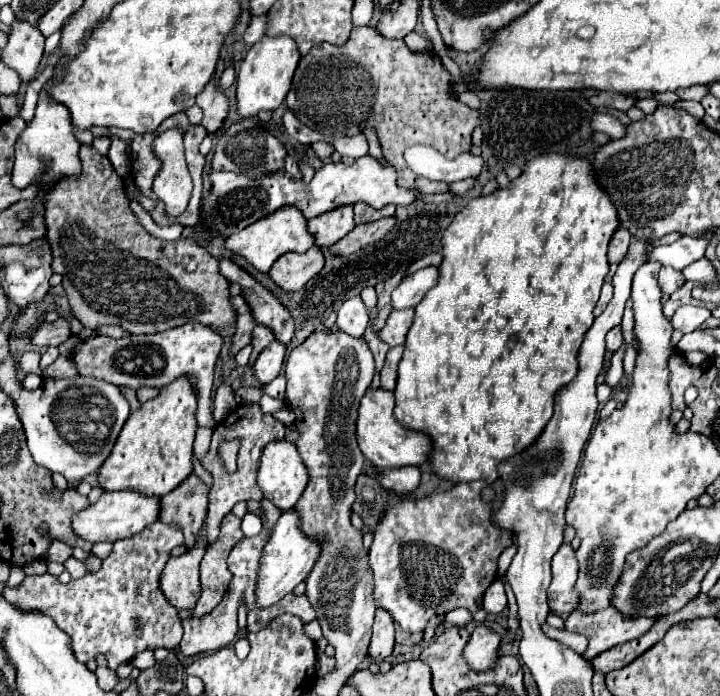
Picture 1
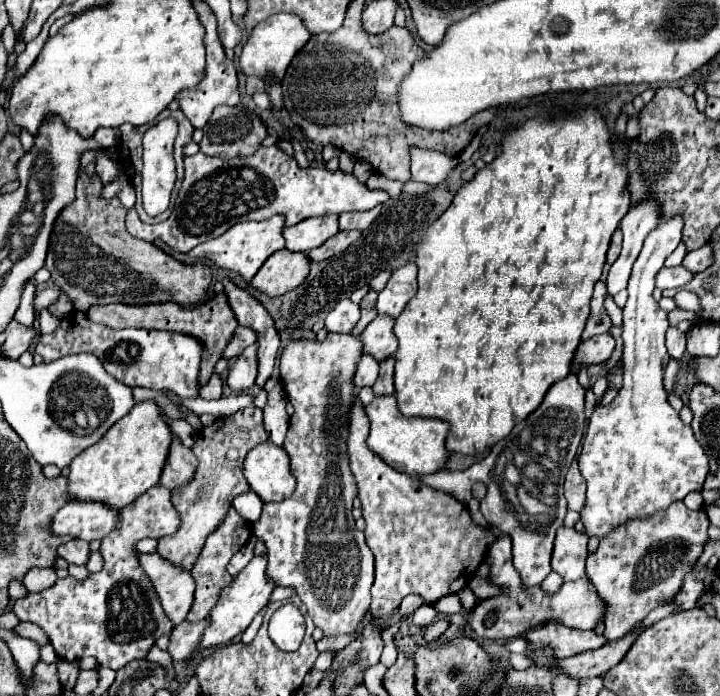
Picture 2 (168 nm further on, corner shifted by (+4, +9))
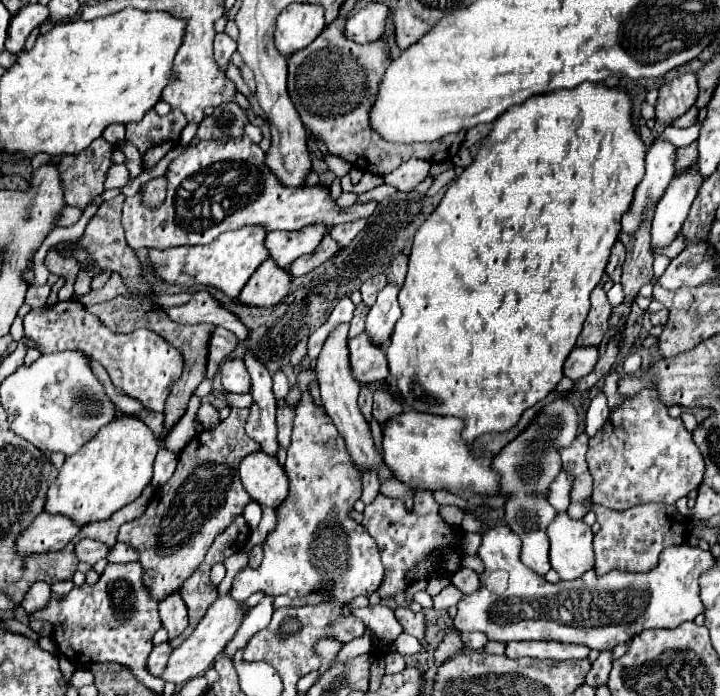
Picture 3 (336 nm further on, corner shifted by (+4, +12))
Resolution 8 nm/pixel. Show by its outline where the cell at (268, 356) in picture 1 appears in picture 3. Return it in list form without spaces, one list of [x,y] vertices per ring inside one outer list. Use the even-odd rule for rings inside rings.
[[[227,358],[221,366],[221,382],[227,392],[243,394],[251,390],[251,380],[249,372],[245,368],[243,358]]]

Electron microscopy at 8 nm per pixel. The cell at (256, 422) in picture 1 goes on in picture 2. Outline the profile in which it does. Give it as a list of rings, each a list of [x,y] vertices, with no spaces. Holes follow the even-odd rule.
[[[255,405],[231,415],[221,417],[213,425],[203,427],[193,445],[193,455],[199,465],[193,479],[171,493],[173,507],[181,517],[181,525],[173,535],[157,539],[157,553],[183,571],[191,571],[195,565],[205,539],[223,523],[233,499],[241,493],[249,491],[249,483],[243,477],[243,459],[245,455],[259,443],[265,443],[269,435],[263,429],[263,413]]]

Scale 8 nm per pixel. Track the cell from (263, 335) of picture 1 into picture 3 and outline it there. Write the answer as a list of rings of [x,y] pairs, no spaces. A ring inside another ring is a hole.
[[[215,328],[211,342],[209,342],[209,360],[207,360],[207,378],[215,376],[215,372],[219,370],[219,364],[223,362],[223,358],[227,358],[235,346],[239,344],[239,338],[233,336],[233,332],[225,330],[225,328]]]

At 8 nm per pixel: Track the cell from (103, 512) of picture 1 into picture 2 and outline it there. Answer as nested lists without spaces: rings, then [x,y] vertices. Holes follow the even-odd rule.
[[[67,503],[51,521],[53,535],[71,535],[85,541],[103,539],[115,529],[119,511],[109,511],[101,503]]]

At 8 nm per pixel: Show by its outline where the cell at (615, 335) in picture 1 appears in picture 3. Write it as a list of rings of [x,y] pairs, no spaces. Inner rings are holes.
[[[577,346],[567,356],[563,372],[565,372],[567,378],[579,380],[595,368],[597,360],[599,360],[599,348],[581,348],[581,346]]]

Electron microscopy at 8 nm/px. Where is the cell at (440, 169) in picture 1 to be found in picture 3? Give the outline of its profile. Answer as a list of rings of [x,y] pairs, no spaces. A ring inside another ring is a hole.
[[[413,158],[413,160],[407,160],[405,164],[401,164],[391,174],[383,176],[383,180],[385,180],[385,184],[391,184],[397,190],[405,192],[405,190],[413,190],[417,184],[421,184],[429,176],[429,170],[431,170],[431,164],[427,160]]]

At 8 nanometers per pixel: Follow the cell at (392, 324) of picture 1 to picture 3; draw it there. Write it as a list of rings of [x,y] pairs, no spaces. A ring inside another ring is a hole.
[[[365,332],[349,340],[351,352],[351,370],[359,382],[381,382],[389,376],[385,348],[377,348]]]

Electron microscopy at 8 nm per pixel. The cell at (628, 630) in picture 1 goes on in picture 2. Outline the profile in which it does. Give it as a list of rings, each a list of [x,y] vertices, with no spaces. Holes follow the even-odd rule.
[[[559,623],[537,627],[525,633],[525,639],[529,643],[525,651],[527,659],[531,659],[537,649],[547,649],[547,647],[553,651],[555,659],[563,659],[605,645],[605,637],[597,635],[595,631],[573,631]]]

